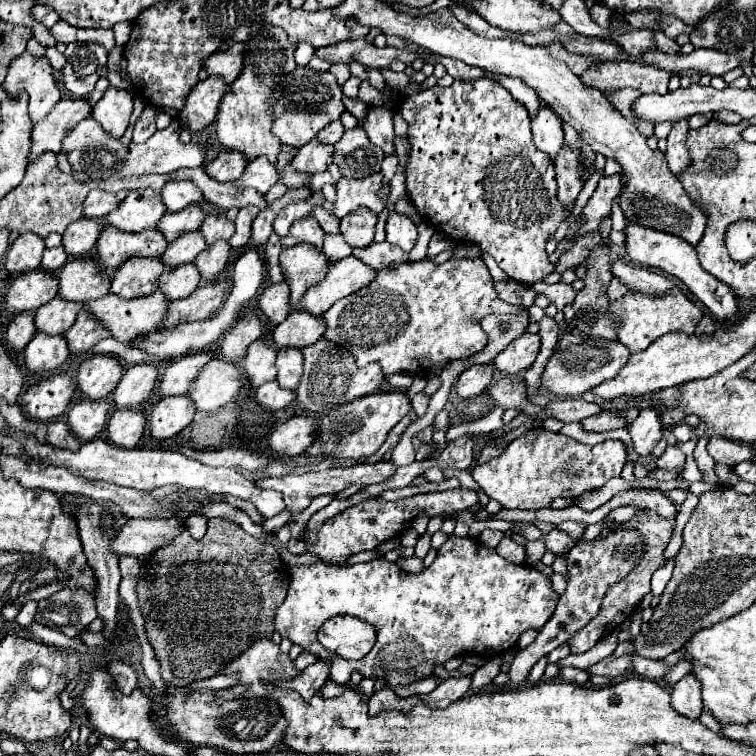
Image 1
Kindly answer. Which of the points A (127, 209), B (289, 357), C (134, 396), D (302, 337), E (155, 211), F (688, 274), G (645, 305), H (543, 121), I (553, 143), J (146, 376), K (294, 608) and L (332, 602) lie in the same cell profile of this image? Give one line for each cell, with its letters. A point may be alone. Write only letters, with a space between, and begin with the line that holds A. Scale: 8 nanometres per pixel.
A E
B
C J
D
F
G
H I
K L

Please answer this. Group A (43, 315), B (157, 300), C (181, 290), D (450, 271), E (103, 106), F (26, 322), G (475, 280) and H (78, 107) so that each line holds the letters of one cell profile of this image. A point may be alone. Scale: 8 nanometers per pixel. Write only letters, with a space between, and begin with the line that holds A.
A
B
C
D G
E
F
H

